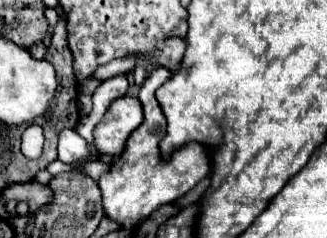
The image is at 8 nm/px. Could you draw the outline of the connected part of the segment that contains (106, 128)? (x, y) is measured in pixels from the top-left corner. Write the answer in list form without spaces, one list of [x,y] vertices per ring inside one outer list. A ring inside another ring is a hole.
[[[118,97],[110,103],[102,123],[94,127],[94,149],[98,155],[120,155],[130,133],[142,123],[142,105],[134,97]]]

